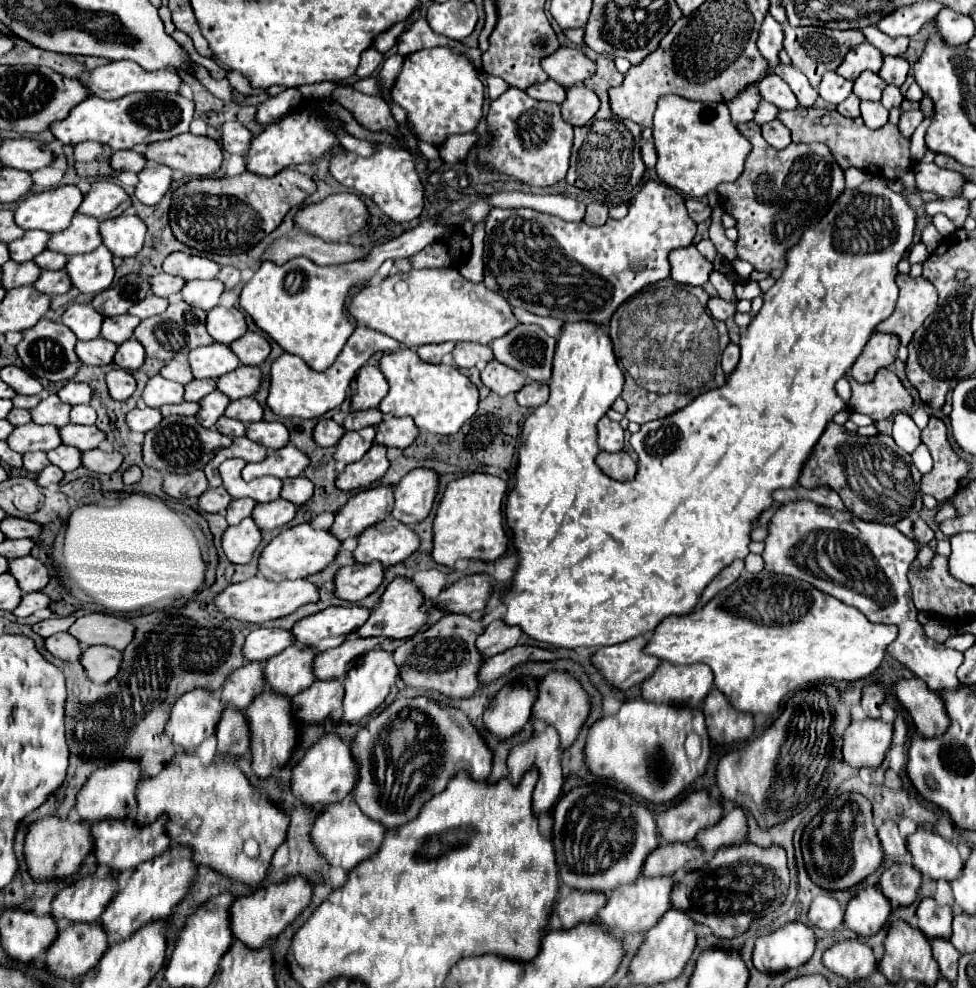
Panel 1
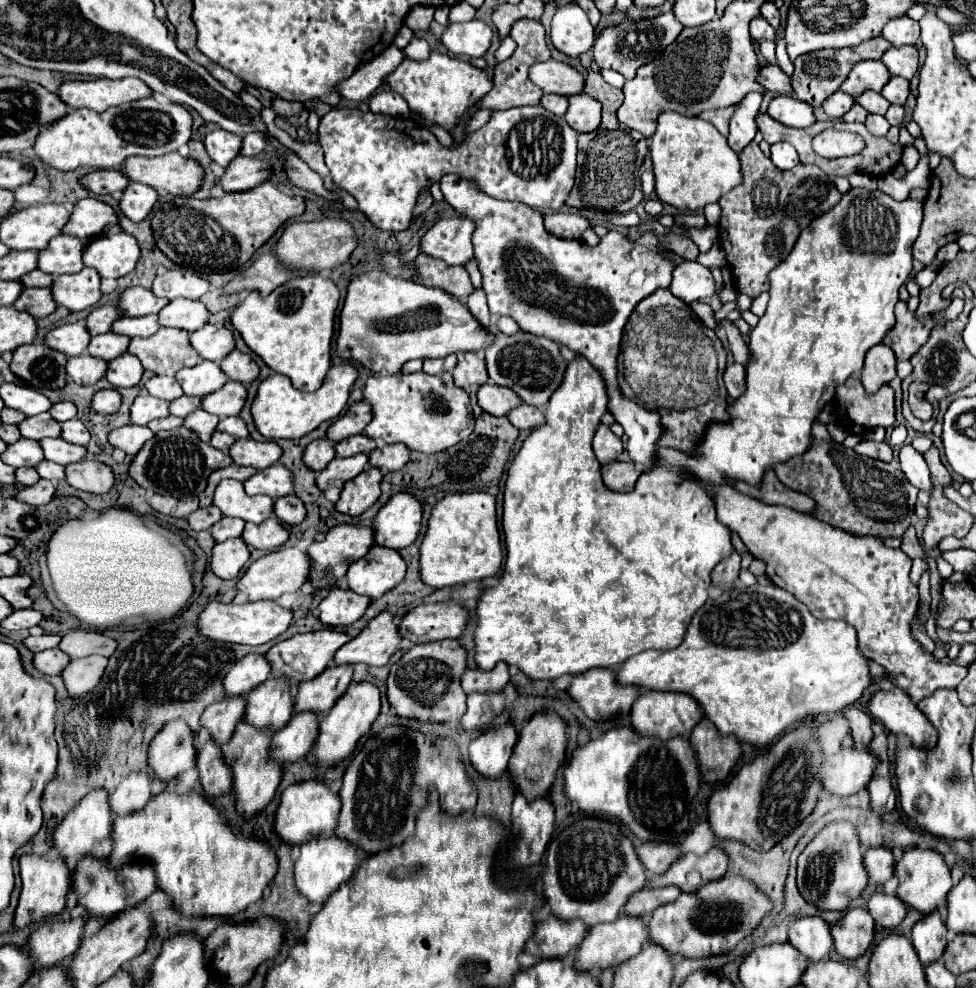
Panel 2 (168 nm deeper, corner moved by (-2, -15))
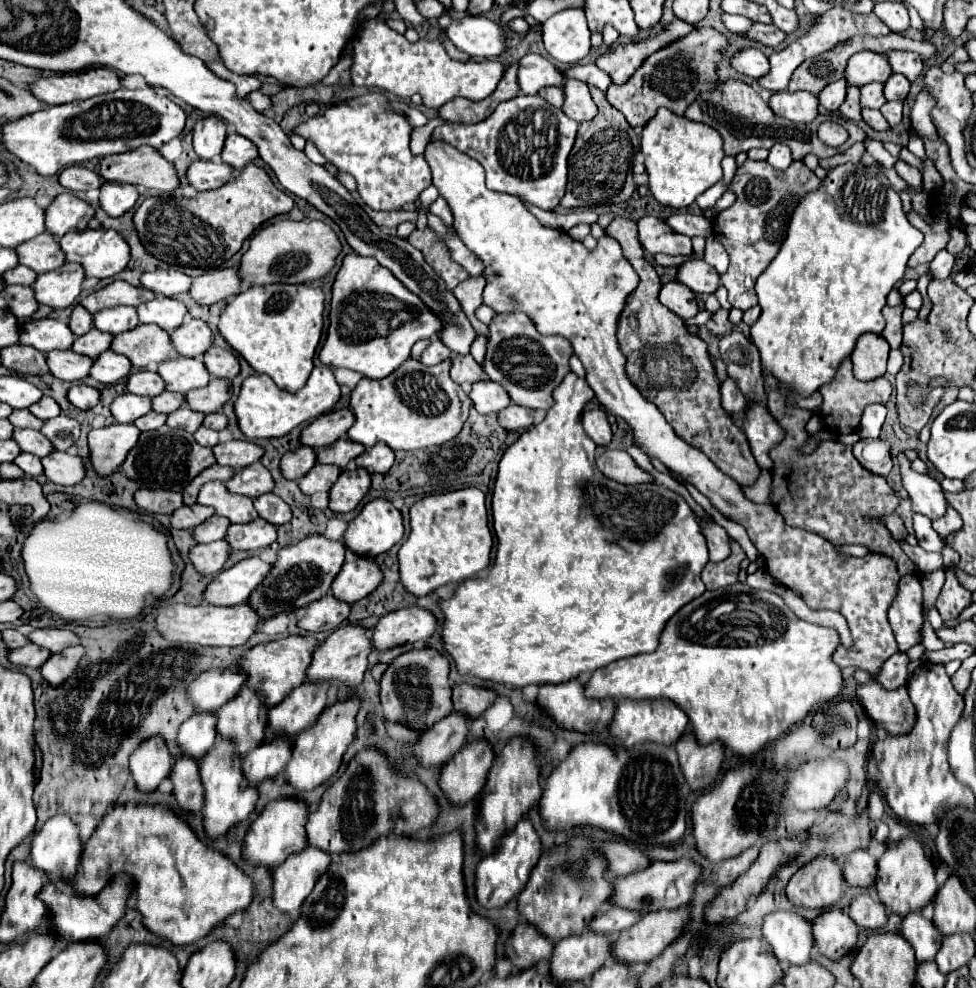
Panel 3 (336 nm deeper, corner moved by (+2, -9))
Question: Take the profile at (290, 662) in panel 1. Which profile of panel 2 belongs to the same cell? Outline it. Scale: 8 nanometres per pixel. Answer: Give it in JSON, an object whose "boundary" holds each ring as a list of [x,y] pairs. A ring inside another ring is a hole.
{"boundary":[[[268,678],[246,696],[244,722],[258,728],[278,732],[286,726],[294,712],[294,690],[286,680]]]}

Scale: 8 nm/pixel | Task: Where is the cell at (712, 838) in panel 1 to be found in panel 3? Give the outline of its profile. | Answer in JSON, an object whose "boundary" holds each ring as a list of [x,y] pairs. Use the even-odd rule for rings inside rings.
{"boundary":[[[686,858],[676,860],[676,862],[656,860],[642,872],[630,874],[626,878],[614,878],[612,902],[630,910],[640,910],[642,914],[652,912],[652,910],[662,910],[662,908],[668,908],[668,910],[680,908],[680,906],[686,906],[690,898],[694,896],[700,874],[702,874],[702,866]]]}

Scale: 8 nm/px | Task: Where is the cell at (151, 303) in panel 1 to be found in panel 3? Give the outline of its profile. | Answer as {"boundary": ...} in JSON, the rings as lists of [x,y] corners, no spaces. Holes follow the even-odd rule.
{"boundary":[[[116,306],[116,308],[106,308],[94,314],[94,328],[102,330],[102,332],[110,332],[110,334],[120,334],[126,330],[136,328],[138,322],[138,314],[136,308],[132,306]]]}

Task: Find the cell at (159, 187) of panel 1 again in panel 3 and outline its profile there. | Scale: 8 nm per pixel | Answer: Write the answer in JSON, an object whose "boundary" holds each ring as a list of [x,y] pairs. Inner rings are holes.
{"boundary":[[[106,182],[102,186],[100,206],[110,216],[122,216],[130,208],[134,208],[138,198],[140,198],[140,192],[138,192],[136,186],[126,186],[126,184],[120,184],[120,182]]]}

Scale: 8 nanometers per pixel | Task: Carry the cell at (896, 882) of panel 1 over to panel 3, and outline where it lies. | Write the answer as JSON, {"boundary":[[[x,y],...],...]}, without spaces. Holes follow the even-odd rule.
{"boundary":[[[860,894],[852,900],[850,910],[848,910],[850,918],[860,926],[860,928],[870,928],[870,930],[878,930],[884,928],[888,922],[888,914],[886,908],[882,906],[882,902],[872,900],[870,894]]]}

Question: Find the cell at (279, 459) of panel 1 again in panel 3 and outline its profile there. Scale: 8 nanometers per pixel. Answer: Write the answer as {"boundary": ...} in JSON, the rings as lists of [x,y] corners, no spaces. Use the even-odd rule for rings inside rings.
{"boundary":[[[254,462],[254,464],[246,466],[244,470],[236,472],[234,478],[230,478],[226,482],[226,486],[234,494],[258,498],[258,496],[274,490],[274,478],[260,462]]]}

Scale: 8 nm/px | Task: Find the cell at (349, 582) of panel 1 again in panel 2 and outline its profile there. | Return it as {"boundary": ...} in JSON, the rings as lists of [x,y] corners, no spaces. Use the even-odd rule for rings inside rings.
{"boundary":[[[330,590],[330,594],[318,606],[318,620],[324,626],[350,626],[356,622],[368,608],[370,600],[366,596],[358,596],[350,590]]]}

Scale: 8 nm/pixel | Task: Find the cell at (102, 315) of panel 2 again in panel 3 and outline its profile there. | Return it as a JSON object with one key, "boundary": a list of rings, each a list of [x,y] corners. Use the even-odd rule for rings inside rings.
{"boundary":[[[76,304],[74,312],[70,316],[70,328],[72,328],[72,332],[76,336],[82,336],[82,334],[86,334],[92,328],[92,324],[94,324],[94,318],[90,316],[90,312],[86,312],[84,306]]]}

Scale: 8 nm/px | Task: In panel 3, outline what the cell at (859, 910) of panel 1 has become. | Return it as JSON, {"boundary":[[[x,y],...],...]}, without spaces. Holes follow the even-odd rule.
{"boundary":[[[828,908],[814,920],[814,940],[822,954],[830,960],[840,960],[842,956],[850,954],[858,942],[858,926],[846,910],[842,908]]]}

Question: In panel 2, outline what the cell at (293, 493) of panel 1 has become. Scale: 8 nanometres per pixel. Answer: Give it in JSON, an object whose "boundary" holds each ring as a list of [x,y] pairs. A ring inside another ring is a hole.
{"boundary":[[[282,496],[274,502],[274,514],[276,518],[286,524],[286,526],[294,526],[300,524],[306,516],[306,508],[302,504],[300,498],[296,496]]]}

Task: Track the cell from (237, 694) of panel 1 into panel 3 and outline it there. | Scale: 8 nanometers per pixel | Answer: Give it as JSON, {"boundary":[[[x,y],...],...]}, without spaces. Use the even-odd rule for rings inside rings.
{"boundary":[[[194,714],[180,726],[176,742],[186,754],[192,758],[202,758],[206,750],[210,750],[218,736],[218,730],[214,730],[218,722],[216,718],[216,714]]]}

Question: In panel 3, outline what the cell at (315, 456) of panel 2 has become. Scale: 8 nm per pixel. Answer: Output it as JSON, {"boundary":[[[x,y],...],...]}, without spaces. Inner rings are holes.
{"boundary":[[[300,446],[282,456],[282,474],[294,480],[300,474],[306,474],[314,464],[316,464],[316,450],[308,446]]]}

